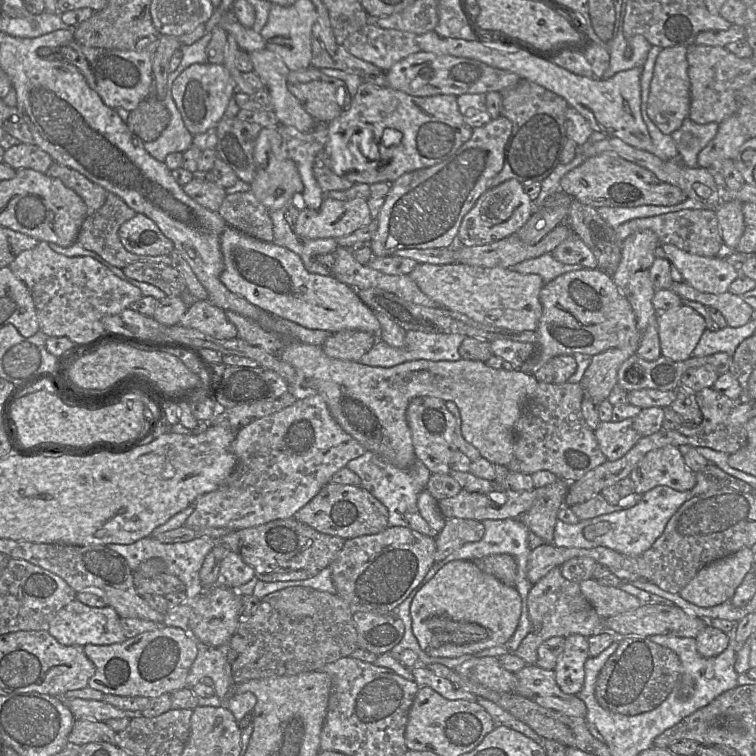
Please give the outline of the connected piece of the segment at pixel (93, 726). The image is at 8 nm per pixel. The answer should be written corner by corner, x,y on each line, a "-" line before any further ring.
75,719
67,738
68,745
83,746
88,743
116,744
116,733
105,721

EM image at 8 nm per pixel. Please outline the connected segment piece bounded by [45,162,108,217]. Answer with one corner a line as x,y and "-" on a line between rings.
53,162
45,174
60,179
66,187
81,197
86,206
86,217
105,203
108,191
91,182
77,170

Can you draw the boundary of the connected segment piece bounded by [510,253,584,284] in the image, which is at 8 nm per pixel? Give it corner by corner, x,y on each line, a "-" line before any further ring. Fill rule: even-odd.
547,253
537,258
520,262
510,269
521,274
537,274
543,279
544,284
547,284
562,274
581,270
584,269
584,267
579,264
563,264
555,260
550,253

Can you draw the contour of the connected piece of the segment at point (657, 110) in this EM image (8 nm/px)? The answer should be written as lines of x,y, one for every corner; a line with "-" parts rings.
686,46
663,48
654,65
647,113
652,123
665,135
670,135
681,127
690,109
690,81
686,50

